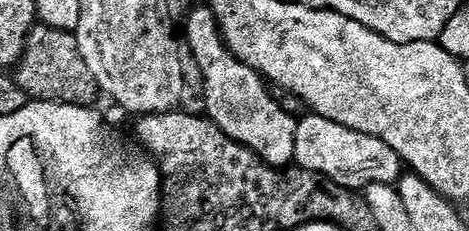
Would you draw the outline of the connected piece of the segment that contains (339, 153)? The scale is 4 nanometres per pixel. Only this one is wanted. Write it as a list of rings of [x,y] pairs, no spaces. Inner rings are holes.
[[[313,113],[297,121],[294,162],[301,170],[318,172],[334,180],[334,184],[342,184],[348,190],[357,192],[363,191],[370,184],[390,186],[399,183],[402,173],[400,157],[394,152],[394,148],[390,148],[390,144],[382,144],[382,140],[374,136],[354,132],[342,124],[334,124],[334,120],[326,120]]]

